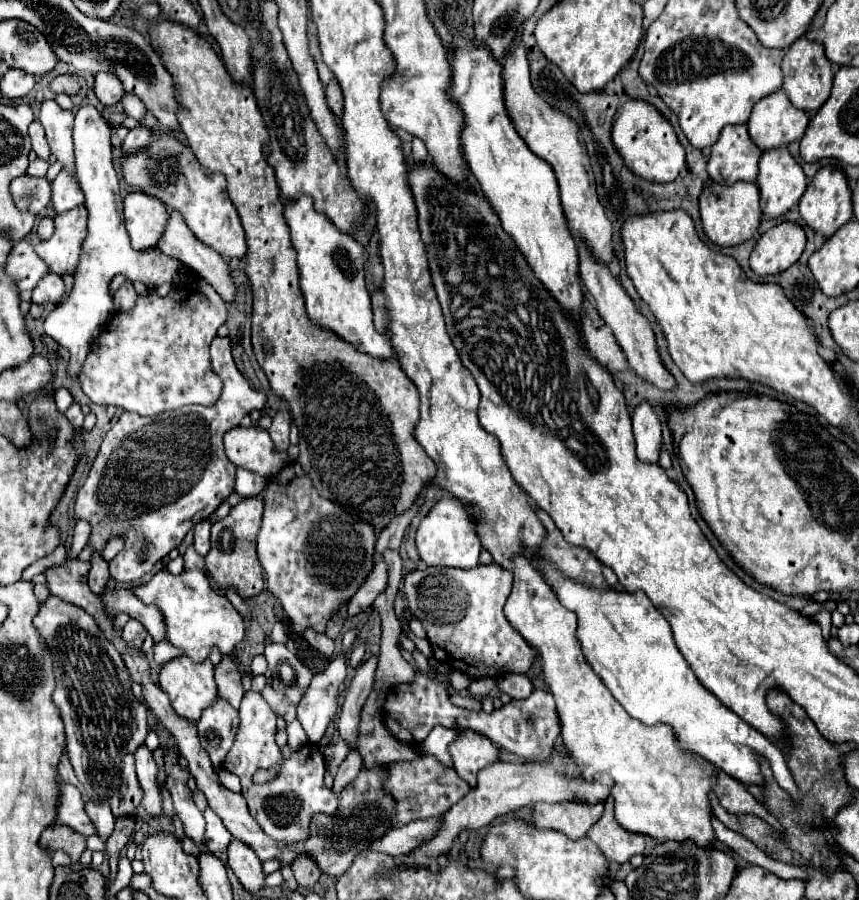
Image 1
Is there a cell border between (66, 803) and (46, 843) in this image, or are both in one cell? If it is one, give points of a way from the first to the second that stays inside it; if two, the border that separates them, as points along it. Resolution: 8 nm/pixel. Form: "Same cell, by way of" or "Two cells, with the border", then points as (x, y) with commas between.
Two cells, with the border (53, 824), (61, 824), (62, 826), (73, 828), (73, 831), (76, 831), (77, 833), (80, 833), (81, 835), (84, 835), (86, 837)

